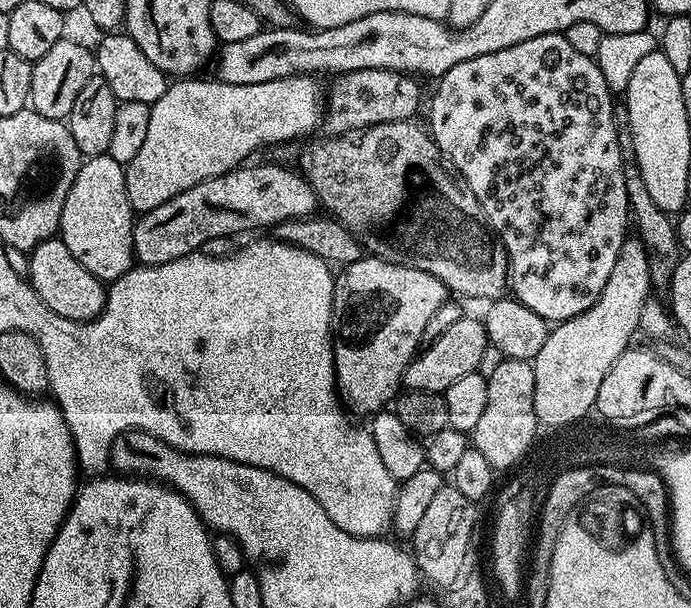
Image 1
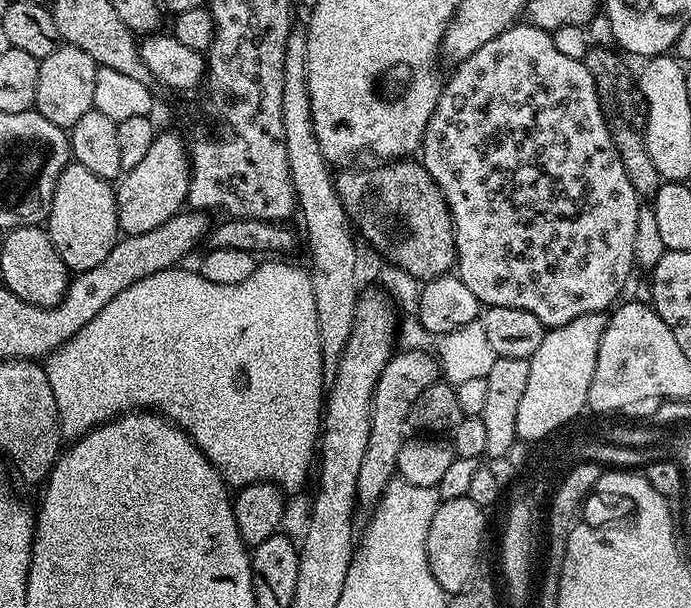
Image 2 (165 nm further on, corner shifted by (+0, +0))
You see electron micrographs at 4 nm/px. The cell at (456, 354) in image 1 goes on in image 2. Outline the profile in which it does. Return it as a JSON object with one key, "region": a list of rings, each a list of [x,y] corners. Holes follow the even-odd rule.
{"region":[[[420,346],[409,347],[409,352],[397,351],[386,364],[386,370],[378,380],[378,386],[374,390],[372,399],[372,418],[370,420],[370,442],[366,442],[366,458],[362,458],[362,470],[358,473],[358,492],[356,499],[361,505],[375,506],[380,503],[380,498],[388,488],[388,484],[397,475],[396,463],[398,462],[398,450],[404,445],[406,433],[404,430],[409,427],[408,415],[411,407],[417,401],[427,387],[437,383],[441,379],[440,361],[436,359],[431,351]]]}

